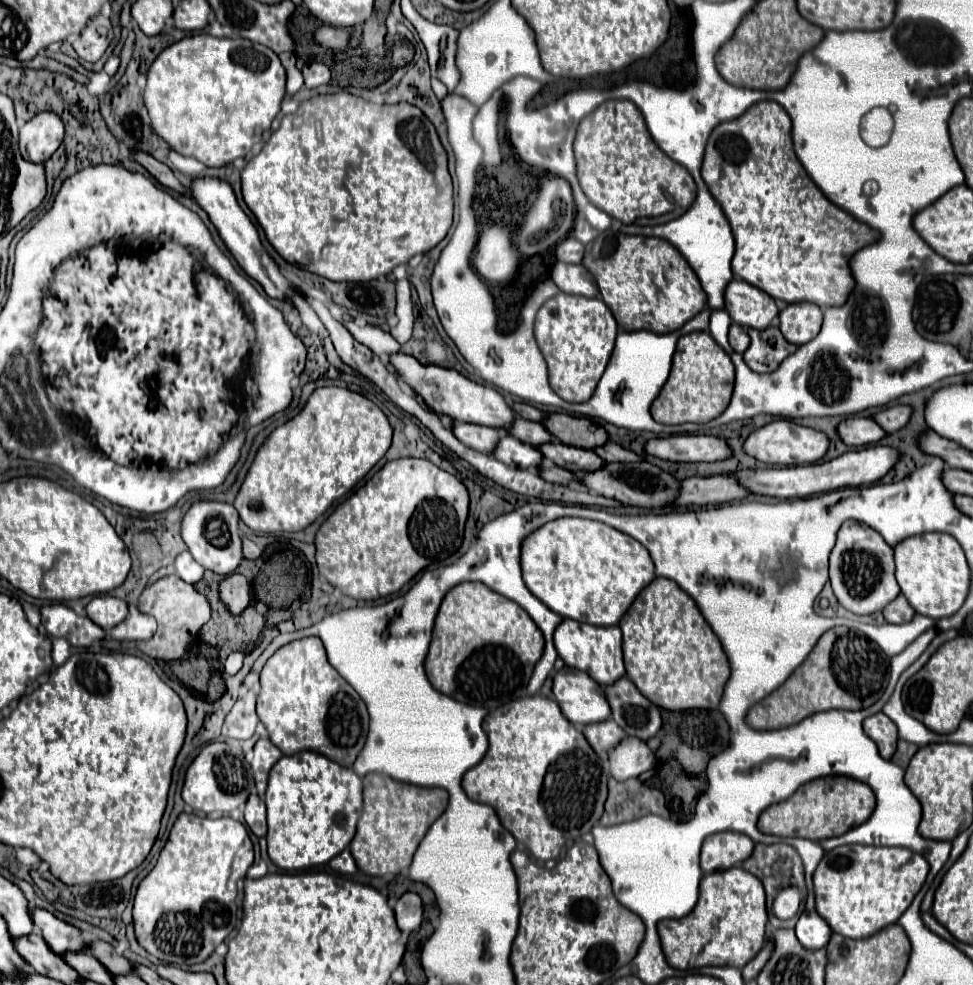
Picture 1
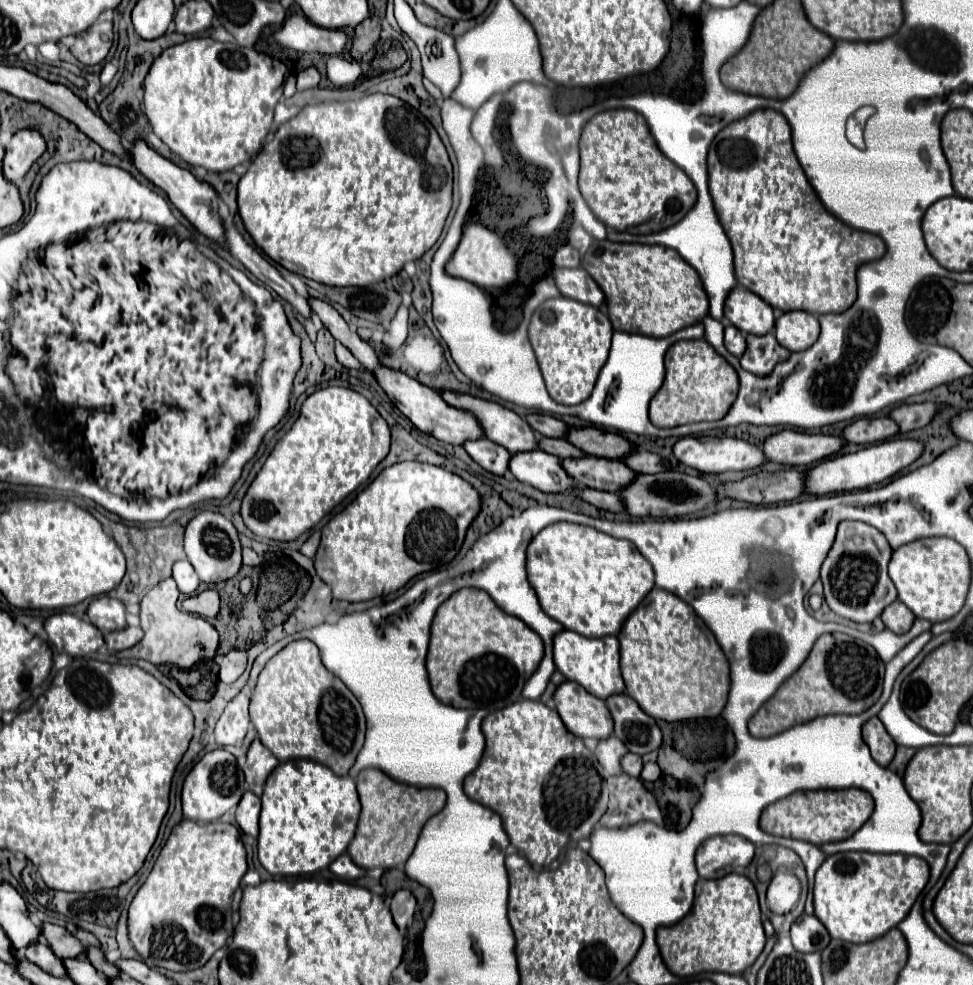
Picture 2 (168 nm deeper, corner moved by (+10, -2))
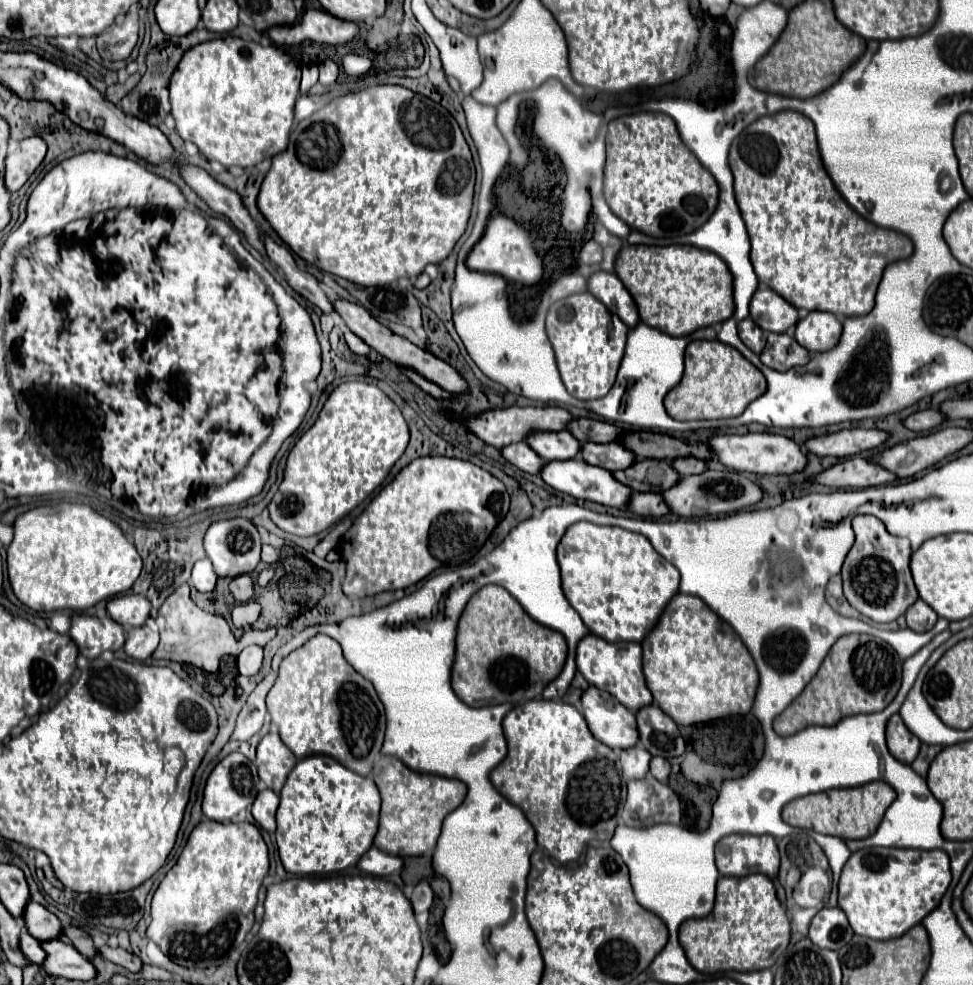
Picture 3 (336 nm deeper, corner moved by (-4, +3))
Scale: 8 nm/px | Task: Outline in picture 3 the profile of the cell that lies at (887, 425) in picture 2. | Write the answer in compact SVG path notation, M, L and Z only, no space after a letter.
M926 409L926 411L916 411L912 413L910 417L904 419L904 425L910 429L910 431L930 431L938 425L944 423L944 417L936 411L936 409Z

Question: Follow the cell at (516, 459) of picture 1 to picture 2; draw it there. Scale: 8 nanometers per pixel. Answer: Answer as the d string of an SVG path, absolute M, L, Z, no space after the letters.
M542 450L514 454L510 472L516 480L540 492L576 492L572 478L562 470L562 460Z

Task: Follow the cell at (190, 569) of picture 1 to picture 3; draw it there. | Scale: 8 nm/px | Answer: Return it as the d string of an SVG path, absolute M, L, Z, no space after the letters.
M200 559L200 561L194 563L192 577L190 577L192 587L196 587L202 593L210 593L214 589L214 585L216 585L216 579L218 579L218 575L214 573L212 563L208 559Z

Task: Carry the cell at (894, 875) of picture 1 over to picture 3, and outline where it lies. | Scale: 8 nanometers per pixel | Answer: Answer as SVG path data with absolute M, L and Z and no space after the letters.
M868 847L850 855L838 881L838 907L846 913L856 935L894 939L918 925L938 907L950 885L950 861L940 849L884 849Z

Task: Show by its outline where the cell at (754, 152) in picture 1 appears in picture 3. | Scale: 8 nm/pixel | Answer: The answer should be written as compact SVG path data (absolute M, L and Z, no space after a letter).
M796 111L760 117L734 139L728 161L734 175L736 203L750 235L750 261L758 281L774 289L796 309L830 311L838 317L866 315L874 307L874 295L884 267L910 257L914 247L904 233L864 221L864 217L842 199L822 167L814 123Z

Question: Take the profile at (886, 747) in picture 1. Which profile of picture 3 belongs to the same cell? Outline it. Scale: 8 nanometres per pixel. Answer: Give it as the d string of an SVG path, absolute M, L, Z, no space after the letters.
M898 713L892 715L886 725L886 745L888 751L902 763L912 763L920 749L920 741L906 729Z

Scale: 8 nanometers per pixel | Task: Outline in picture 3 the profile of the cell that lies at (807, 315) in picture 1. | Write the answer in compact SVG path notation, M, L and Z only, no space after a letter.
M810 311L796 323L796 341L810 353L832 349L842 333L842 323L826 311Z

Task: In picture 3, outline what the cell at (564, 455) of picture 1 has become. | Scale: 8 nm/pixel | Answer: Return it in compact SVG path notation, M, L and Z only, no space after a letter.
M640 459L622 471L612 471L614 479L634 491L662 493L678 481L678 473L670 467L670 461Z

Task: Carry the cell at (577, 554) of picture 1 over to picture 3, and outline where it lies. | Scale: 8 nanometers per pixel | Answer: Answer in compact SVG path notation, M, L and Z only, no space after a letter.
M578 521L570 525L558 543L558 565L562 575L562 591L568 603L578 611L584 625L590 633L608 639L610 643L618 641L642 641L644 635L656 625L664 605L678 591L680 575L666 559L662 559L652 543L640 533L632 533L620 527L602 527L588 521Z

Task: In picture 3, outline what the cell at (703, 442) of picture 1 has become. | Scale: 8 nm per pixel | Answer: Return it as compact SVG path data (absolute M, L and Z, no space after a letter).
M748 433L748 435L714 435L708 441L712 455L728 469L750 471L760 475L792 475L806 465L806 453L788 437L774 433Z

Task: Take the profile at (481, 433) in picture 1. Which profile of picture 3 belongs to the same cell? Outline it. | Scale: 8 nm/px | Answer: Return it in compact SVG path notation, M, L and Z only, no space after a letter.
M512 443L508 447L502 447L500 449L502 457L512 463L514 467L518 467L520 471L526 471L526 473L532 473L532 475L538 475L540 473L540 467L542 467L542 459L524 443Z

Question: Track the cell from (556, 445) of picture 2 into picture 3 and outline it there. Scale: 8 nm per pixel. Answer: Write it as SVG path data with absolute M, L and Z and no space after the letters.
M582 443L578 457L582 457L590 465L596 465L608 471L628 467L630 463L636 461L634 455L618 447L618 443Z

